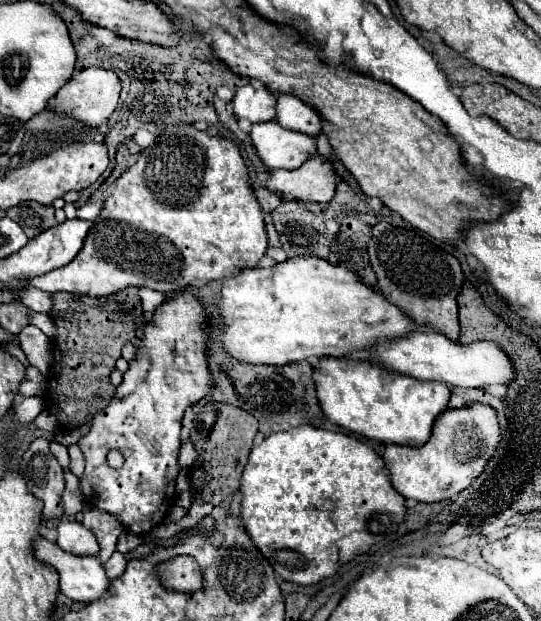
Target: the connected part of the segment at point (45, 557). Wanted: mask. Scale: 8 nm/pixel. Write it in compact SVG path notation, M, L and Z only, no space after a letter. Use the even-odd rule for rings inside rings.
M38 536L34 540L34 552L38 562L50 564L60 574L60 590L74 602L90 604L102 598L110 586L110 578L104 566L90 556L74 556L58 548L58 544Z

